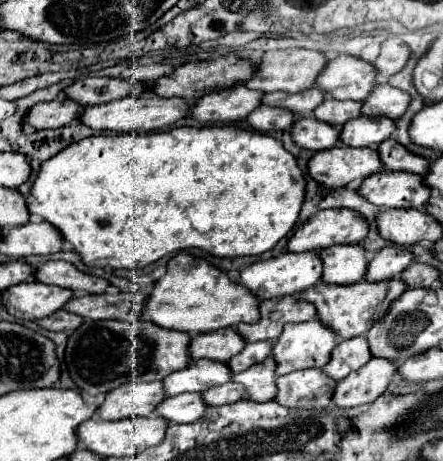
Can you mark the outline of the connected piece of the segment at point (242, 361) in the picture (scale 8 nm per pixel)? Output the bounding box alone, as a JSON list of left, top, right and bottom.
[228,342,274,372]

